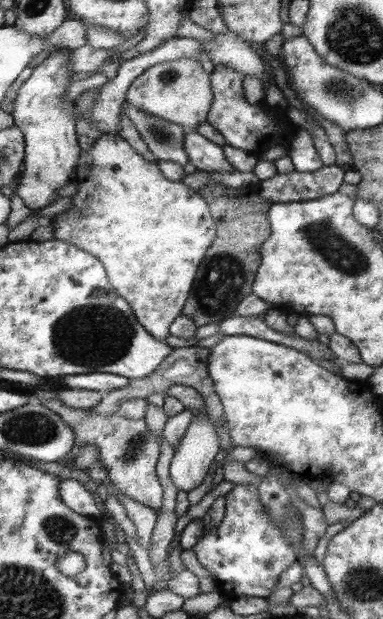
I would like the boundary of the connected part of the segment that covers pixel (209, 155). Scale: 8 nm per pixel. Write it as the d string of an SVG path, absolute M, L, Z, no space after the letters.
M196 131L183 134L183 149L196 170L205 172L232 172L231 164L225 160L222 149Z

